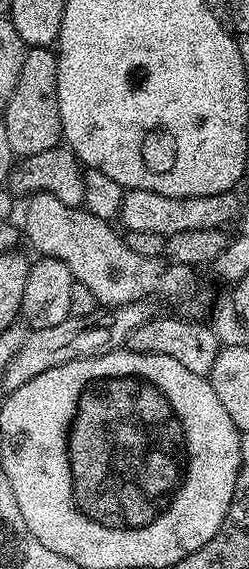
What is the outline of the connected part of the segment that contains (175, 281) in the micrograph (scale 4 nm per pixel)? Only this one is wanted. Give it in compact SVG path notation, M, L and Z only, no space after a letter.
M33 194L26 199L26 202L27 211L23 214L23 226L21 225L25 242L27 238L28 244L36 250L34 252L36 255L61 260L65 264L65 268L69 268L69 272L75 277L76 282L85 284L85 288L93 291L93 296L97 296L100 307L133 304L144 296L150 296L152 299L160 298L161 301L168 302L175 309L172 311L196 320L202 319L203 313L210 308L211 290L199 283L199 278L195 275L198 273L192 267L167 264L163 270L162 261L137 256L129 248L126 237L118 229L115 231L111 222L93 216L86 208L61 204L61 200L57 200L57 196L52 194Z

